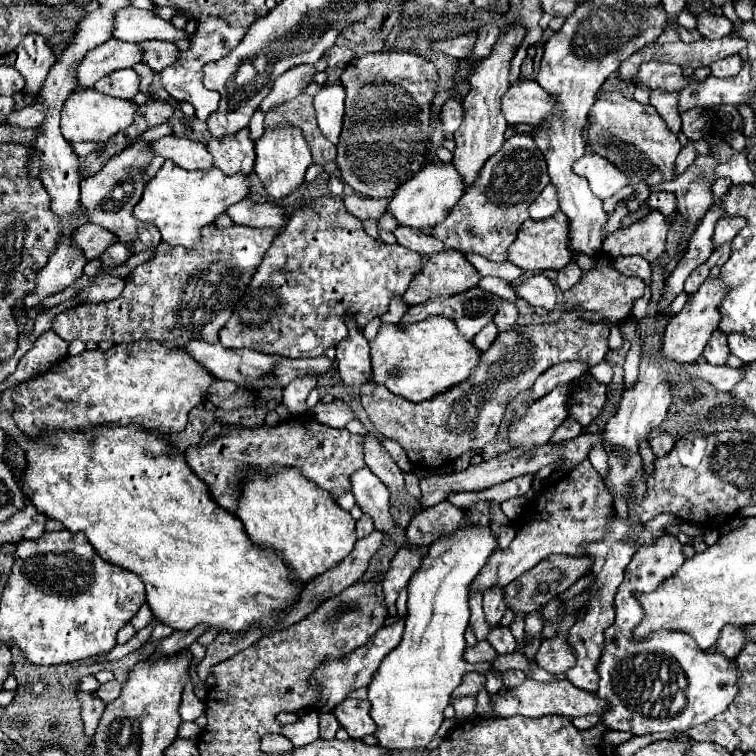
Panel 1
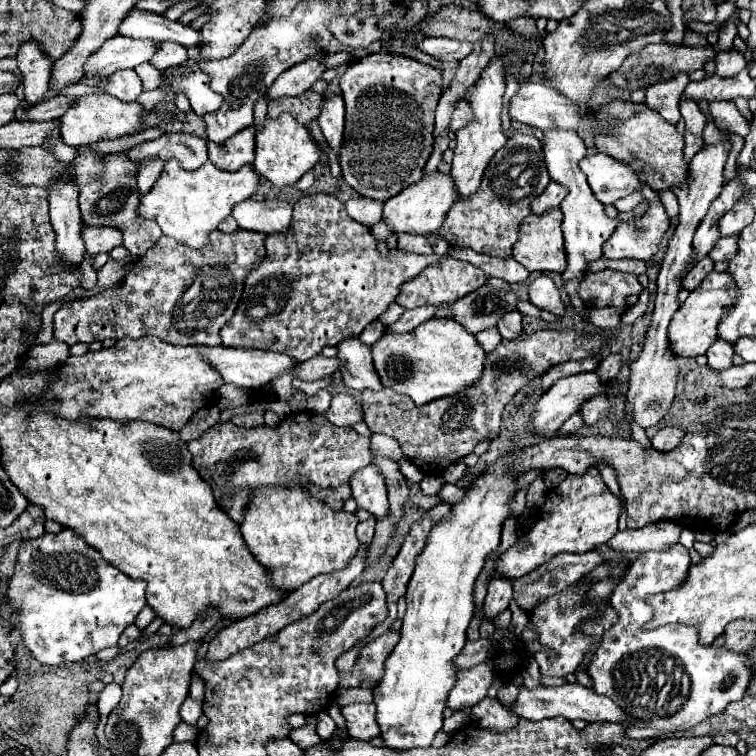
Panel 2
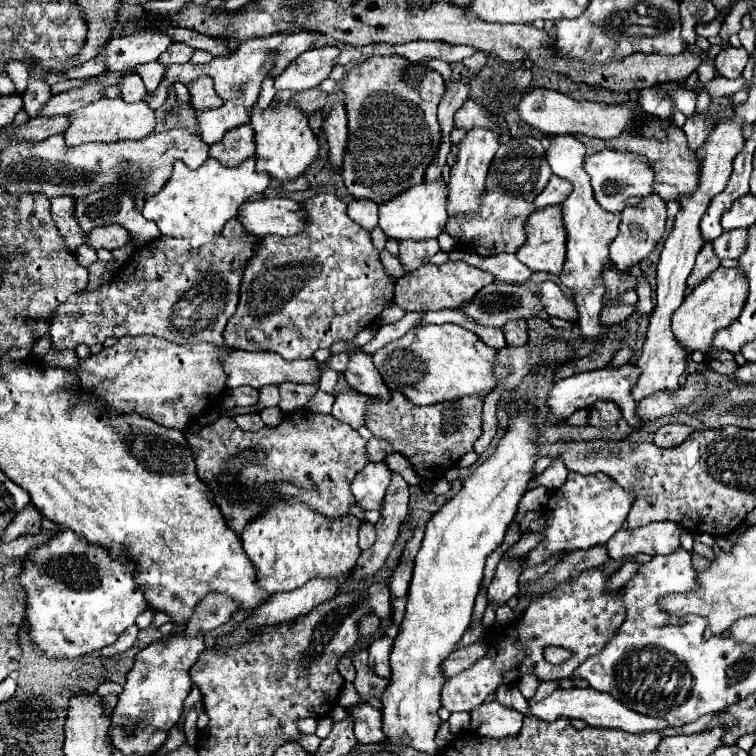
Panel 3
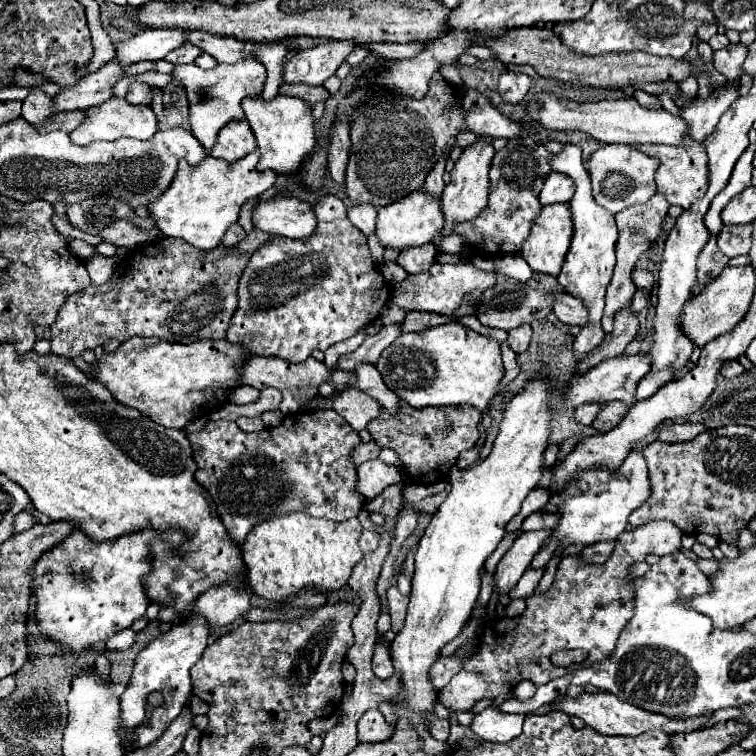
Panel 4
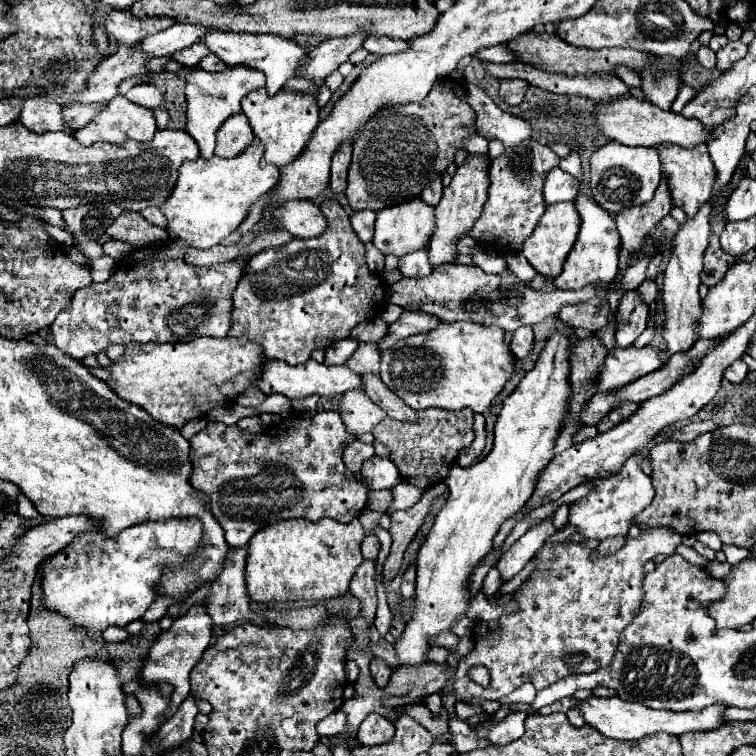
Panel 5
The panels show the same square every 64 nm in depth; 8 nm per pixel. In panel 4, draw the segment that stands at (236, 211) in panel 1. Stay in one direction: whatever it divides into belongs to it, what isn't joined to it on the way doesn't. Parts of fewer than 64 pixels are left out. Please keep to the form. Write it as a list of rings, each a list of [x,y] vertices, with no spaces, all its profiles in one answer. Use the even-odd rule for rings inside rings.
[[[274,196],[252,206],[252,226],[264,234],[304,238],[316,228],[312,206],[292,196]]]

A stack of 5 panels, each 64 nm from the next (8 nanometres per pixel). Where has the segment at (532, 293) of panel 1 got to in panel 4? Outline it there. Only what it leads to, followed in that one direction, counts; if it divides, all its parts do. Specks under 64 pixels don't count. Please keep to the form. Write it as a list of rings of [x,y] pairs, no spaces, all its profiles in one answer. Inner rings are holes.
[[[554,290],[552,292],[552,312],[556,314],[556,318],[564,324],[576,324],[576,326],[582,326],[586,318],[586,308],[574,298],[570,296],[568,292],[558,292]]]

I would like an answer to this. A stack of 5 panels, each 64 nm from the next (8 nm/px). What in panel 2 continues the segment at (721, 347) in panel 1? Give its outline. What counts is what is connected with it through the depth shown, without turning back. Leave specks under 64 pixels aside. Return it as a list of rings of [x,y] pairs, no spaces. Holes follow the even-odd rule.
[[[718,338],[706,352],[706,358],[708,358],[708,366],[714,368],[714,370],[724,370],[724,368],[730,368],[732,366],[732,356],[734,356],[734,350],[732,350],[732,344],[724,342],[722,338]]]

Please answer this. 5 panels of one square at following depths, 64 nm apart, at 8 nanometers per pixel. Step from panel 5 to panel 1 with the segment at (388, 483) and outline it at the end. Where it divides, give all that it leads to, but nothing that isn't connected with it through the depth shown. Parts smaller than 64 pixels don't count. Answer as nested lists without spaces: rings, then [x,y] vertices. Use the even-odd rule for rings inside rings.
[[[362,468],[350,476],[352,494],[356,498],[356,504],[362,508],[362,512],[370,514],[374,518],[374,528],[384,532],[396,548],[412,548],[412,544],[406,538],[406,530],[394,522],[394,518],[388,512],[388,488],[384,482],[370,472],[370,468]]]

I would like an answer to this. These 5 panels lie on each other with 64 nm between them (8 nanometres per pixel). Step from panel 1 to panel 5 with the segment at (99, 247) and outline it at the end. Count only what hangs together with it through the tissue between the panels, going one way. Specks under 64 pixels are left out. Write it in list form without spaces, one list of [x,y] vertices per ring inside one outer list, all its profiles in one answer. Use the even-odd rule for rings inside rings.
[[[124,212],[122,216],[118,216],[118,220],[108,226],[106,234],[112,240],[122,240],[134,248],[164,242],[168,238],[168,232],[164,228],[146,222],[138,212]]]

